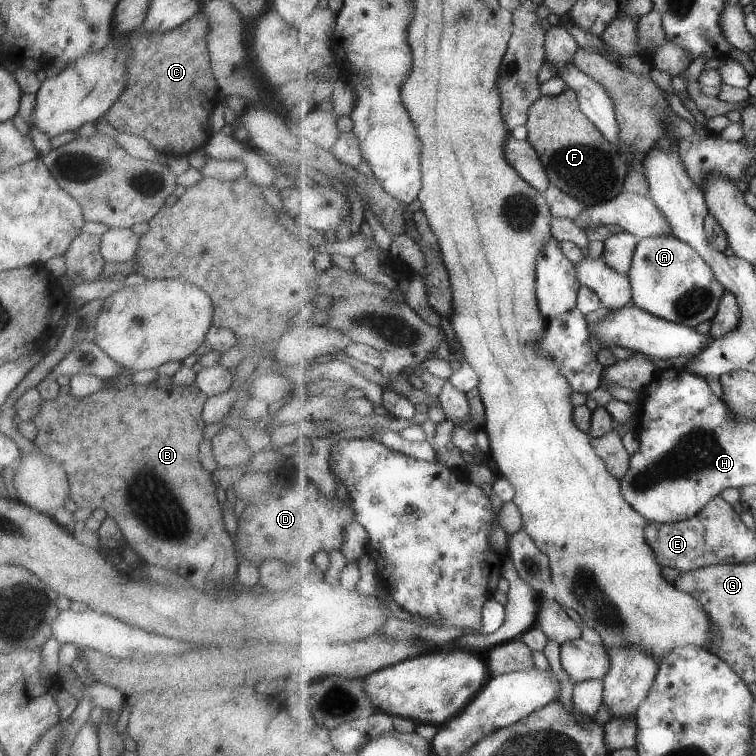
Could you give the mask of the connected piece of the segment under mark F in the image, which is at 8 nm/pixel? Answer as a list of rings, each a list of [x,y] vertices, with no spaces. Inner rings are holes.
[[[567,86],[558,96],[541,96],[529,108],[528,142],[537,150],[550,183],[588,208],[605,204],[626,192],[625,177],[632,170],[628,158],[609,142],[584,114],[579,94]]]

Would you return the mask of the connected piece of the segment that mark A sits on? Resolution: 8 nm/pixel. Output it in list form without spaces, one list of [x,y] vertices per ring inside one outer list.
[[[653,236],[641,239],[633,256],[633,268],[628,274],[633,284],[632,301],[638,308],[654,316],[691,327],[715,320],[721,308],[721,300],[727,294],[725,286],[716,278],[716,273],[705,258],[693,246],[676,236]]]

